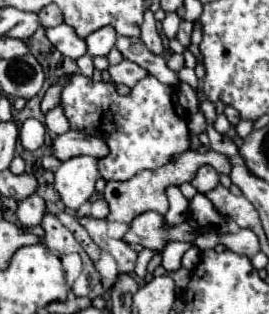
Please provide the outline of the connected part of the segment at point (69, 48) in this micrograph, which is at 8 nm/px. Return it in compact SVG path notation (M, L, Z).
M68 24L48 28L46 36L54 44L54 48L60 50L64 56L78 60L80 56L86 54L86 40L80 40L80 36L76 36L76 30Z

